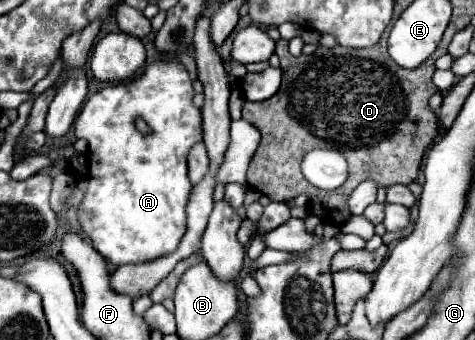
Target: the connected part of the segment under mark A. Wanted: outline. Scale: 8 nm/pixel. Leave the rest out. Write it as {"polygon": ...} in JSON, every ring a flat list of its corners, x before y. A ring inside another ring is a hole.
{"polygon":[[178,60,154,62,144,70,142,76,124,84,106,86,90,96,74,120,76,136,88,140,88,188,78,208,78,222,92,240,92,246,112,266,162,258,162,254,176,250,180,238,184,236,186,204,192,186,188,180,188,152,196,142,202,140,202,116,192,98,192,82,186,68],[136,118,146,118,148,126,152,128,150,136,144,136,134,128]]}

